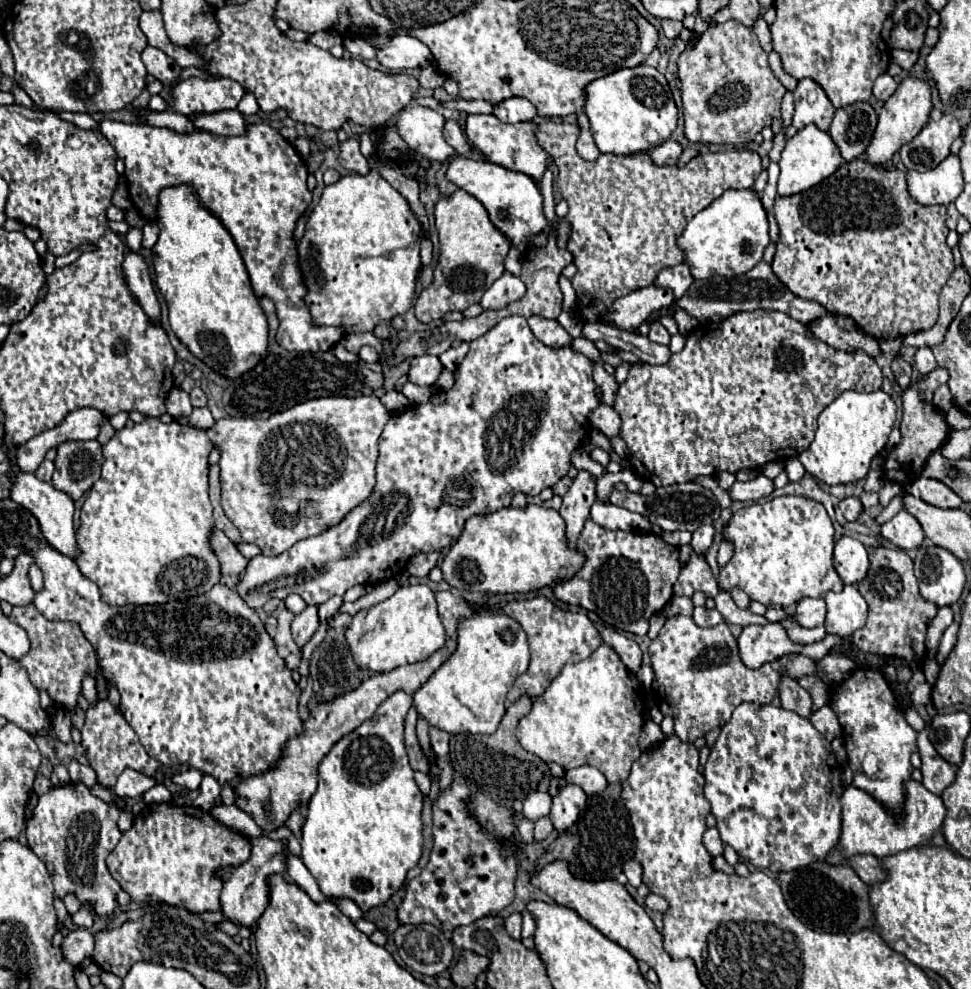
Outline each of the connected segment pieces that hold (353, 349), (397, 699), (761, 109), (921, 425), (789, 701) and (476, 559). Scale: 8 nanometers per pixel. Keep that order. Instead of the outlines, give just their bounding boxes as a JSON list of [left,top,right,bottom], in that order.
[[339,332,383,355],[301,692,423,912],[679,20,787,148],[883,368,951,486],[779,676,811,718],[441,504,585,594]]

